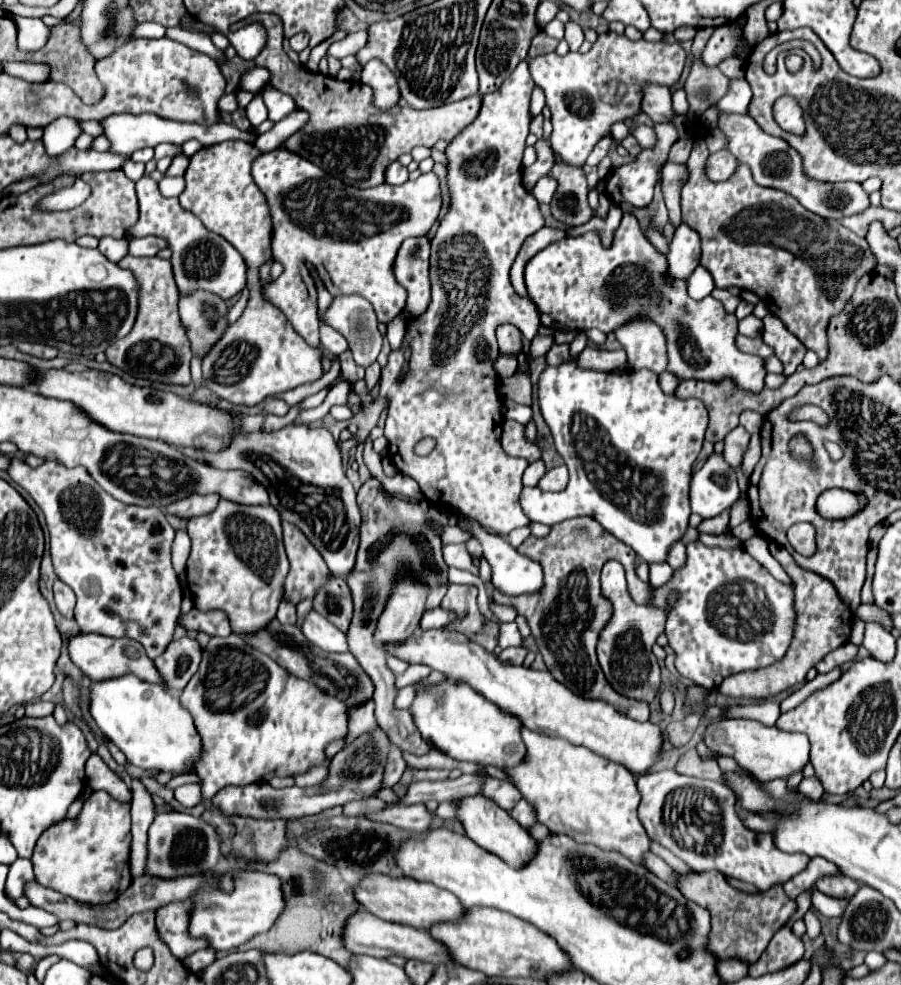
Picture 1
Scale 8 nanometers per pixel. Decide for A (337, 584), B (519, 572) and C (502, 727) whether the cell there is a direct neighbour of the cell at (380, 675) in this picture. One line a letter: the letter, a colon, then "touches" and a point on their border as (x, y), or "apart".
A: touches (351, 601)
B: touches (454, 515)
C: touches (418, 729)

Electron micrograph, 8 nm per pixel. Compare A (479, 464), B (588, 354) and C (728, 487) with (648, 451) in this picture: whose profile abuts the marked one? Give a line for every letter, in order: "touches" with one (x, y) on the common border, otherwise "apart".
A: touches (521, 506)
B: touches (585, 368)
C: touches (689, 492)

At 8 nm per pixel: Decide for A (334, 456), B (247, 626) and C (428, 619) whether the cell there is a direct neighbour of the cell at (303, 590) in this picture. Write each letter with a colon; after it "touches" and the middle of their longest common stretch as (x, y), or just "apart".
A: touches (311, 543)
B: touches (286, 556)
C: apart

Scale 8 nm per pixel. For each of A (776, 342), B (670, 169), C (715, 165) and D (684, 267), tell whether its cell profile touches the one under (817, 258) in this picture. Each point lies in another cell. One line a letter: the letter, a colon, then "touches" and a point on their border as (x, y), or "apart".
A: touches (789, 330)
B: touches (681, 191)
C: touches (717, 180)
D: touches (698, 234)

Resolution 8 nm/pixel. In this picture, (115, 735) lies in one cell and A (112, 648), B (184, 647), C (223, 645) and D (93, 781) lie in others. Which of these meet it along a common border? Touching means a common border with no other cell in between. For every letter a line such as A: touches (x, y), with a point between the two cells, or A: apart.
A: touches (136, 676)
B: touches (170, 691)
C: touches (195, 727)
D: apart

